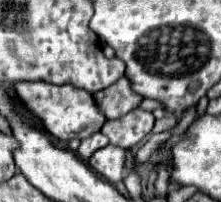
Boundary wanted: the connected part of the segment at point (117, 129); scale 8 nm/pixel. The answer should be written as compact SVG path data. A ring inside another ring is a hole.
M136 108L118 120L108 120L102 128L102 134L110 140L110 144L130 150L132 146L144 140L144 136L152 130L152 126L154 114L144 108Z

